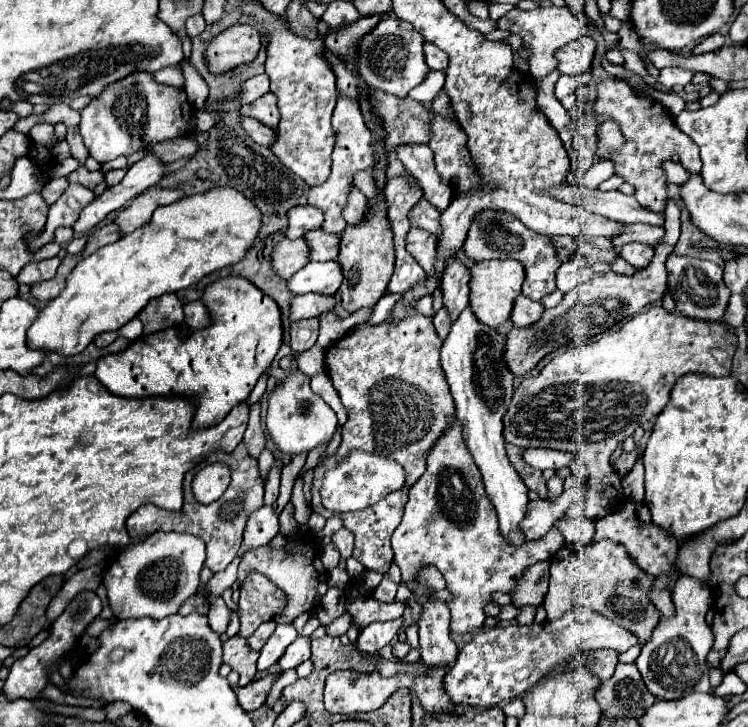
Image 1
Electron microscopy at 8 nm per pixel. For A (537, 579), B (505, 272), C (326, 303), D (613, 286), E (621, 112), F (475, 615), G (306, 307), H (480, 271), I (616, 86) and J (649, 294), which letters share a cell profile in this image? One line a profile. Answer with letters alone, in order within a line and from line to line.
A
B H
C G
D J
E I
F

